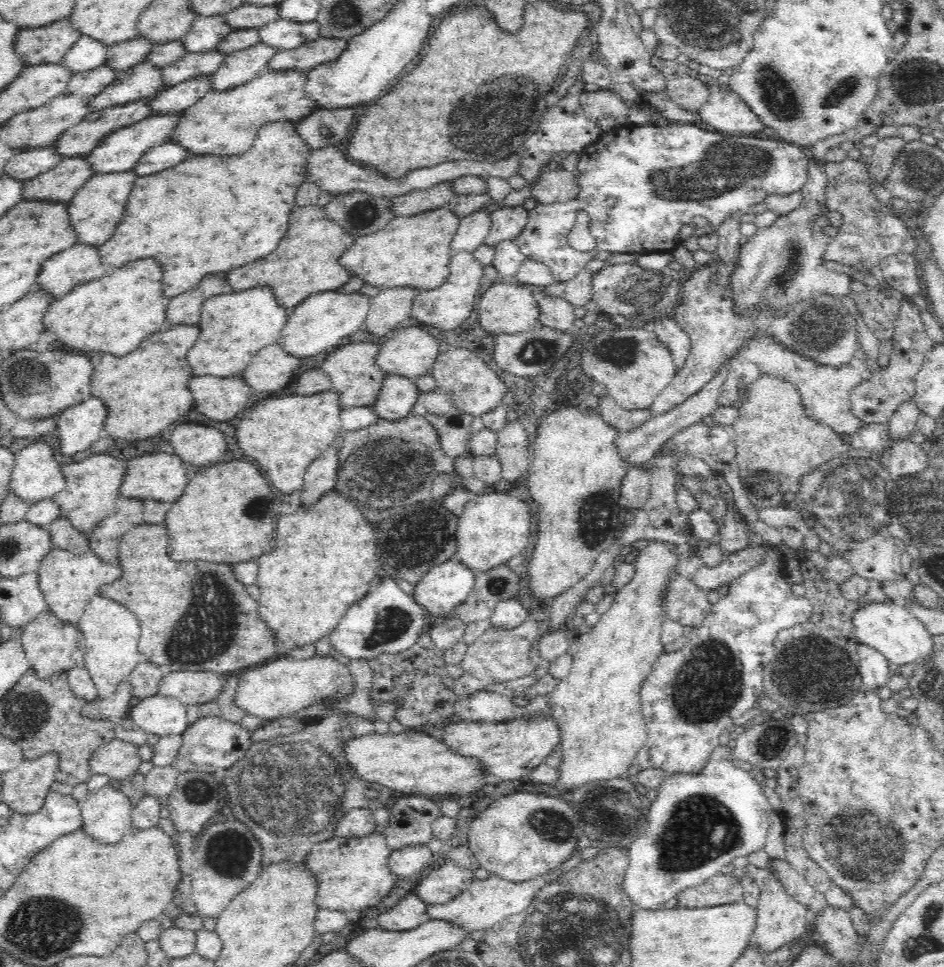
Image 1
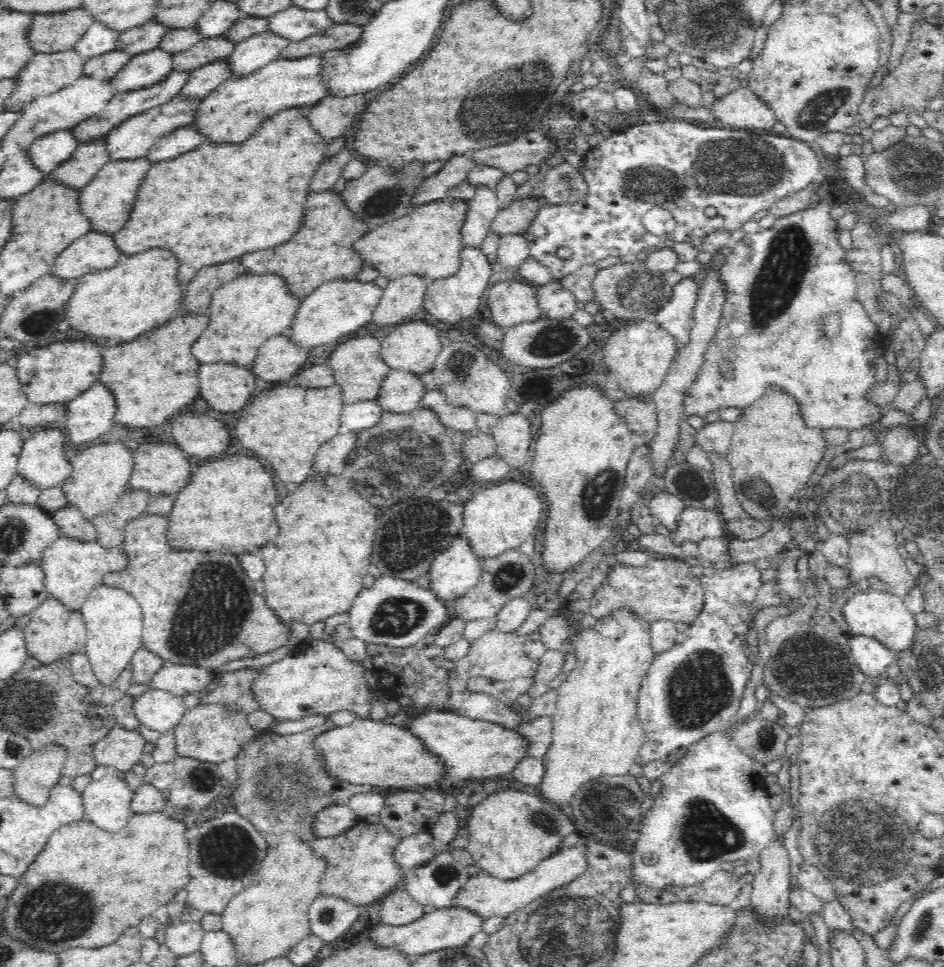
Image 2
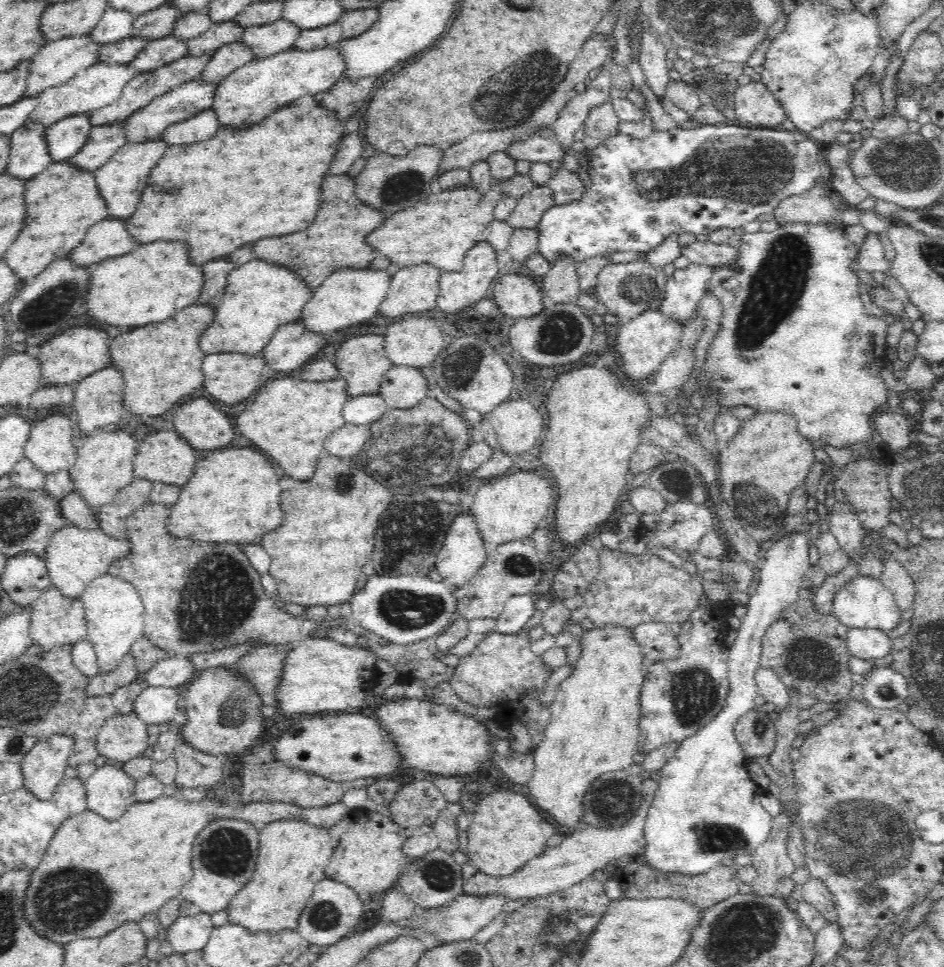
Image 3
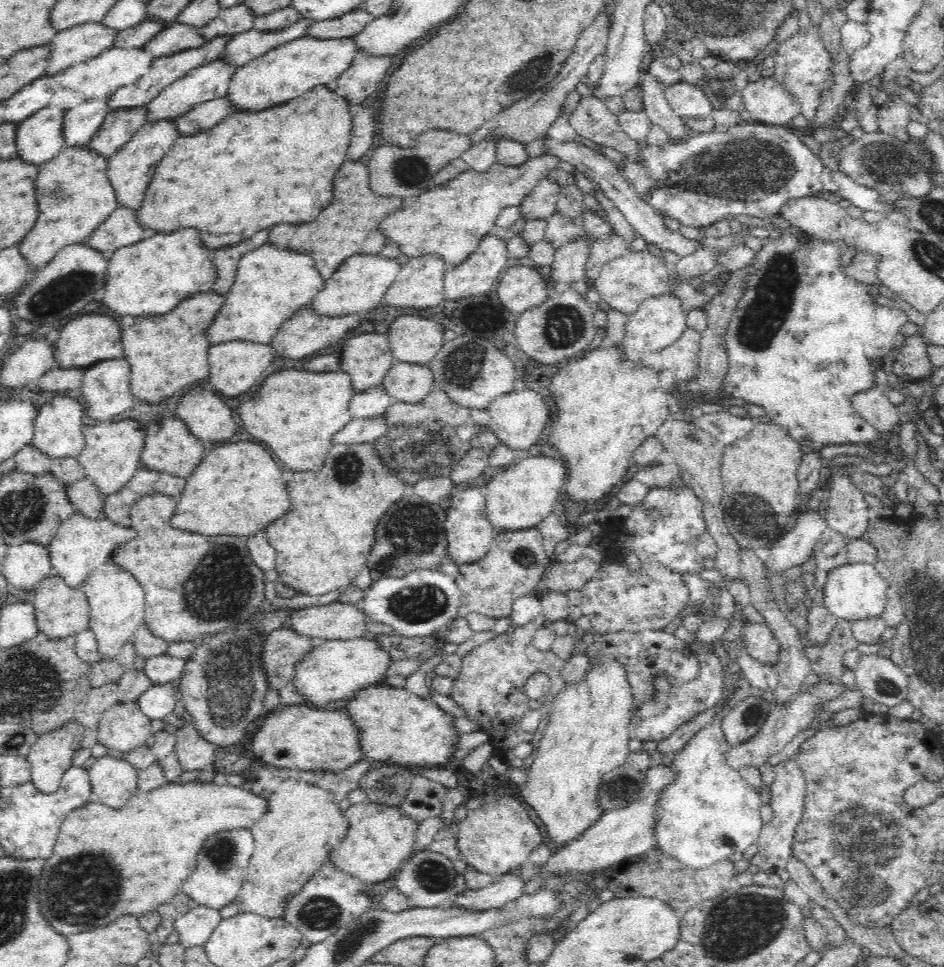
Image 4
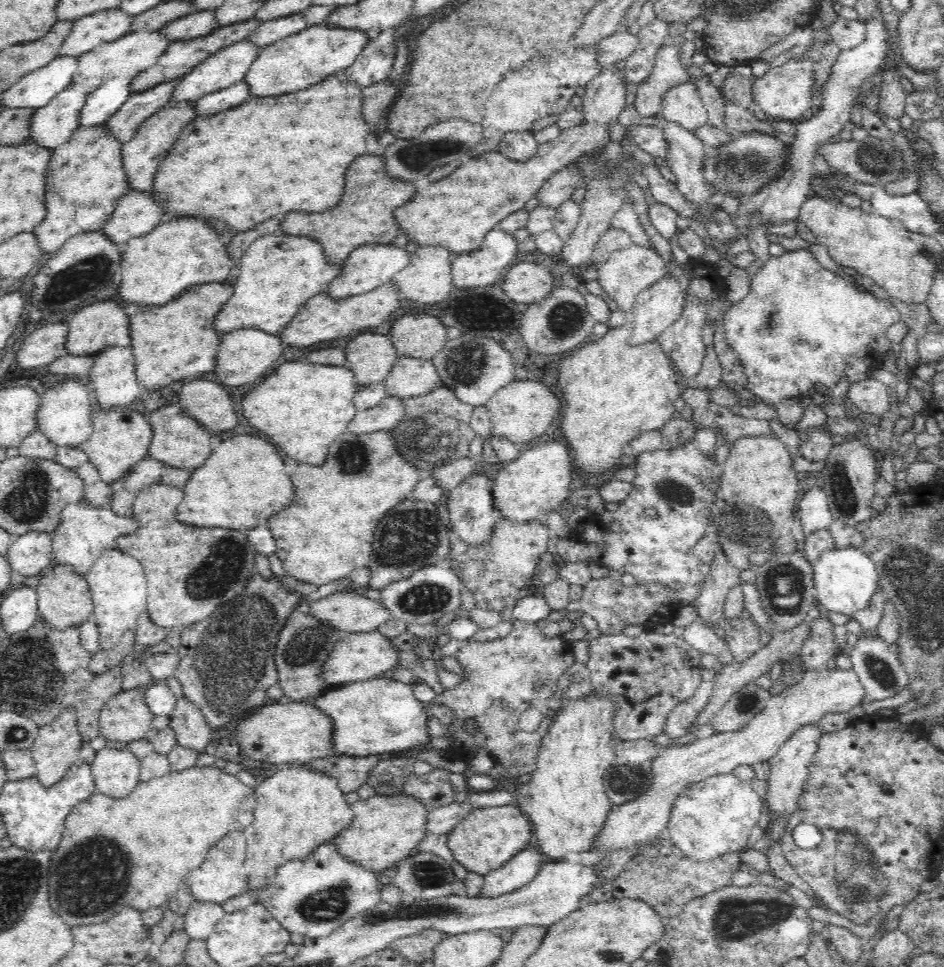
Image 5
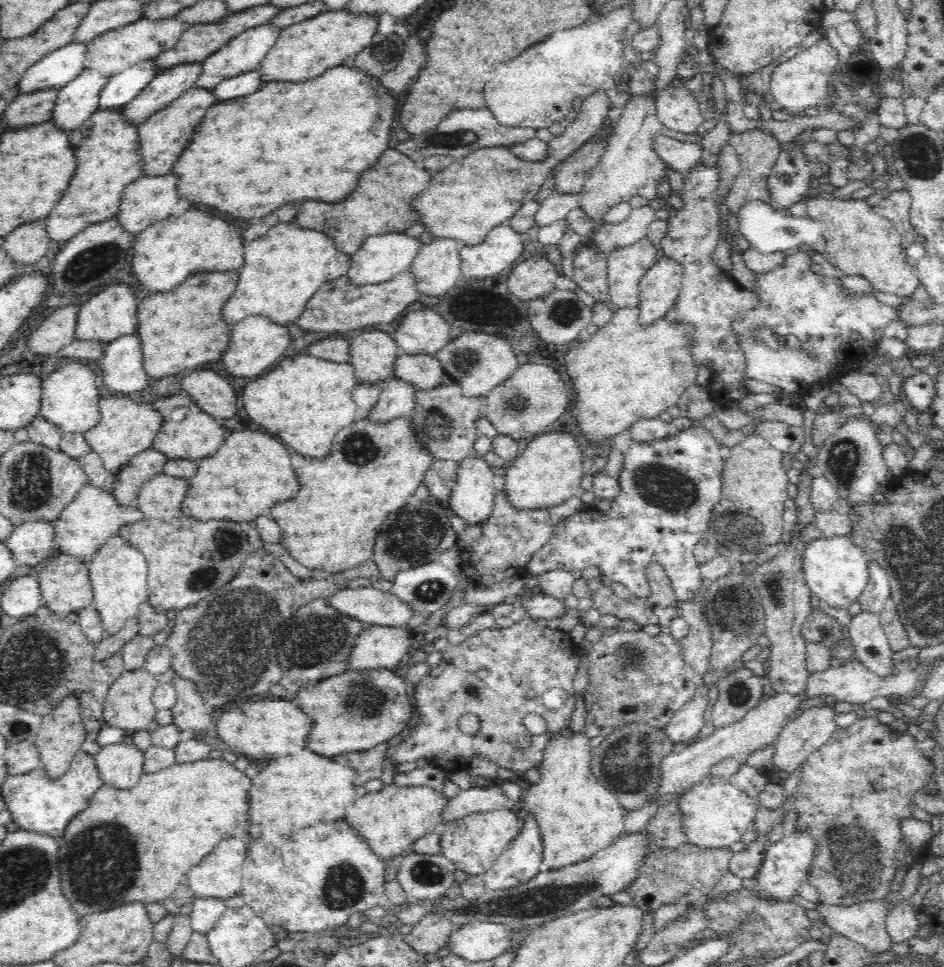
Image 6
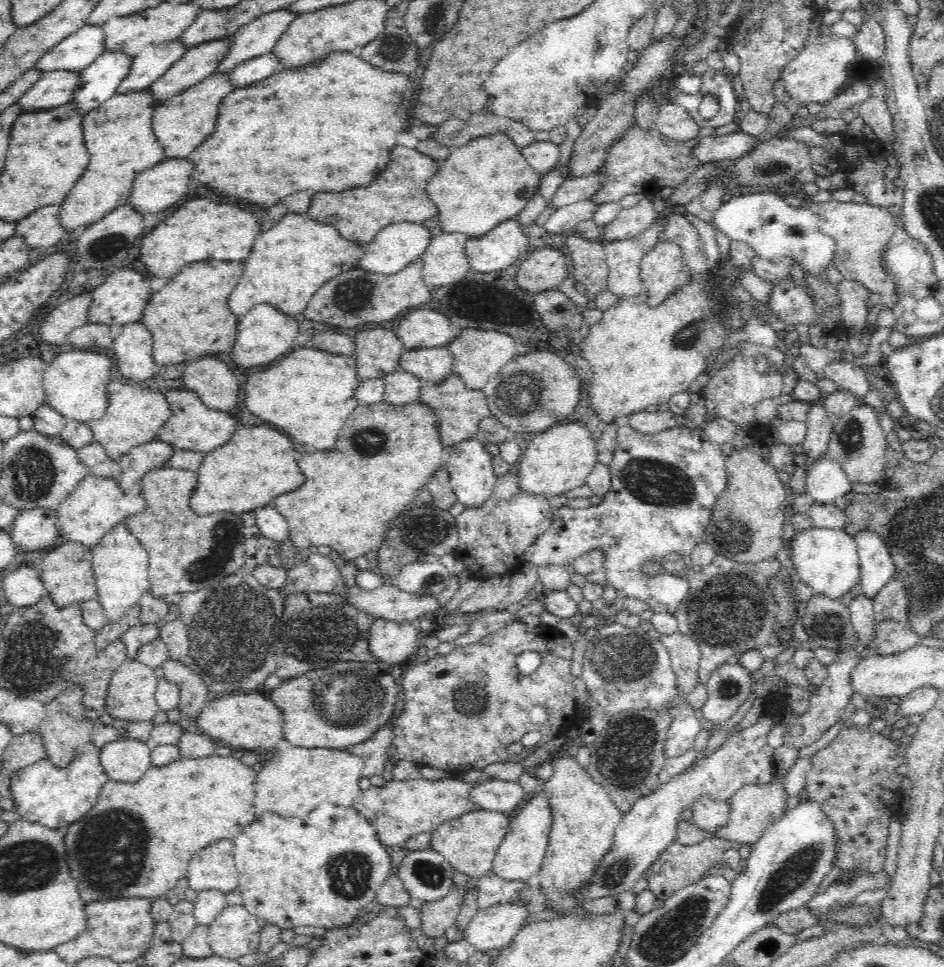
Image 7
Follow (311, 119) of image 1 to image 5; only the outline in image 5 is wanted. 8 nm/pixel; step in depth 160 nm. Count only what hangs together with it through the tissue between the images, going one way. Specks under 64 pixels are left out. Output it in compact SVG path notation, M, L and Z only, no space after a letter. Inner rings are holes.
M380 31L379 36L366 43L354 64L346 68L340 76L343 80L358 84L364 90L389 78L396 54L392 31Z

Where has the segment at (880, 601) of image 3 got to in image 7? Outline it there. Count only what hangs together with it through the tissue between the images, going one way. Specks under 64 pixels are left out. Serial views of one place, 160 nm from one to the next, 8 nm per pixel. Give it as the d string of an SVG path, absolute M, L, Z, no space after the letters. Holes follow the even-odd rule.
M810 528L794 535L791 541L791 555L794 569L802 583L810 586L814 594L830 600L840 600L861 580L861 566L858 558L858 543L844 529Z

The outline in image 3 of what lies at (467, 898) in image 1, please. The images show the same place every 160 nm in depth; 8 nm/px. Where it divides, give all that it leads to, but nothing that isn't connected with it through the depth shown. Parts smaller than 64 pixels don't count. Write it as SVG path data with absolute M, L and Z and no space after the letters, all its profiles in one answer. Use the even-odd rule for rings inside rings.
M644 779L641 792L642 802L630 822L616 828L596 828L595 826L581 826L564 840L532 860L529 860L517 873L506 877L491 877L484 873L476 873L466 879L463 892L467 896L503 896L505 902L518 902L528 898L538 899L559 890L566 890L574 884L588 878L595 870L610 869L615 863L625 859L639 857L645 846L643 828L647 812L654 801L658 784L655 780Z

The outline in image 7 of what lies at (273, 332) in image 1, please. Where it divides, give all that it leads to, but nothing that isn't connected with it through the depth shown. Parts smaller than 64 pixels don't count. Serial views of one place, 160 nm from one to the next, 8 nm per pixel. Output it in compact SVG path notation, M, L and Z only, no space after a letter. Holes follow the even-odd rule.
M288 214L282 217L270 230L262 231L255 238L248 255L248 260L243 263L244 276L234 288L232 296L228 298L230 312L242 320L248 310L252 310L258 304L270 304L276 311L280 311L286 317L294 317L306 311L310 299L326 284L331 278L338 274L356 269L359 266L359 258L362 256L365 247L344 241L340 234L328 224L319 224L310 217L298 214Z

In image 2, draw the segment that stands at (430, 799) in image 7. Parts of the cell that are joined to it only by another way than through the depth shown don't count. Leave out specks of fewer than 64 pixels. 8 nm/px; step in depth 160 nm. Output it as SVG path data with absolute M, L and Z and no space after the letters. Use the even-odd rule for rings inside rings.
M359 819L356 826L344 834L318 837L311 847L315 856L325 862L319 896L322 899L333 896L358 907L380 903L402 883L404 872L393 857L398 842L398 838L394 838L381 823L368 823L364 819Z

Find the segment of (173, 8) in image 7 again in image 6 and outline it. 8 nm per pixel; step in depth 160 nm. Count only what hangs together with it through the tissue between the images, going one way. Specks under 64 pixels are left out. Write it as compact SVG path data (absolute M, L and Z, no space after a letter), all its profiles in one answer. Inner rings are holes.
M141 17L128 26L108 30L94 38L85 48L85 69L93 70L100 76L116 76L130 66L136 66L146 60L155 60L166 50L172 50L178 44L182 33L188 28L187 24L175 17L162 18L162 20L146 20Z

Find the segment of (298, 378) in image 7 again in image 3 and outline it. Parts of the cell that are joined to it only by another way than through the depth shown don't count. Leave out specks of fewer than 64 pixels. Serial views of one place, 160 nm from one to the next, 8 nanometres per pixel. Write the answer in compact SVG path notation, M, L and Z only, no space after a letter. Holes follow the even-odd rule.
M290 378L270 380L255 392L254 396L258 400L238 414L236 426L256 448L260 448L264 456L280 464L286 476L292 476L294 480L310 480L318 462L316 458L324 455L325 438L345 425L342 411L344 403L349 399L346 387L343 378L328 382L306 382Z

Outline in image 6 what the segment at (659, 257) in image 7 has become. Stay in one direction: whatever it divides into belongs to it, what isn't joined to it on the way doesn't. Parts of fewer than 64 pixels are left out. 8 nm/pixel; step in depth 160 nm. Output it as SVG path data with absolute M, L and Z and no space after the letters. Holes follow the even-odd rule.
M667 255L658 258L641 280L638 325L646 328L666 318L679 296L683 272L682 265Z

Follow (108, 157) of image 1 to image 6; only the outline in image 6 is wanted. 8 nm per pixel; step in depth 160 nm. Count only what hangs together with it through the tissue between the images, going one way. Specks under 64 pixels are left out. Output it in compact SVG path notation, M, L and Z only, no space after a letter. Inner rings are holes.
M269 22L262 26L254 26L254 28L238 34L226 46L223 46L214 54L211 54L204 62L201 62L201 73L192 87L212 90L220 82L224 82L228 78L234 78L234 76L257 70L262 59L266 58L266 55L270 52L271 46L274 46L279 34L280 30L274 28Z

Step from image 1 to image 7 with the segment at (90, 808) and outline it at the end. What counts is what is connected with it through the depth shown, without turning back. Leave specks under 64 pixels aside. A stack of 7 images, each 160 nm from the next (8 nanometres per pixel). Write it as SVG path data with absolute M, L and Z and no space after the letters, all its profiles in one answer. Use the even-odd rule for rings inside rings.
M114 740L100 749L99 759L109 781L136 783L151 767L151 743Z

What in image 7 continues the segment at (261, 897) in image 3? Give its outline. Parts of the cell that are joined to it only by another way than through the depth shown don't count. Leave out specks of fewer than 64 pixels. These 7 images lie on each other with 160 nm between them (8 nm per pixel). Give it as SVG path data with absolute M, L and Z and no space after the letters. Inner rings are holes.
M285 742L258 772L258 780L254 784L255 820L262 820L266 812L282 818L304 818L324 802L338 808L350 808L362 792L359 784L363 768L362 759L352 756L347 750L307 749Z

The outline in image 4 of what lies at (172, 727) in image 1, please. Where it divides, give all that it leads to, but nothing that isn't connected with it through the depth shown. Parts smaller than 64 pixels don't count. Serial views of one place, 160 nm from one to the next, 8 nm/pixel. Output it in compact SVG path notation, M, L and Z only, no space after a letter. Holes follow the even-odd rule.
M176 684L153 685L137 700L142 715L153 720L164 720L172 714L179 698Z

